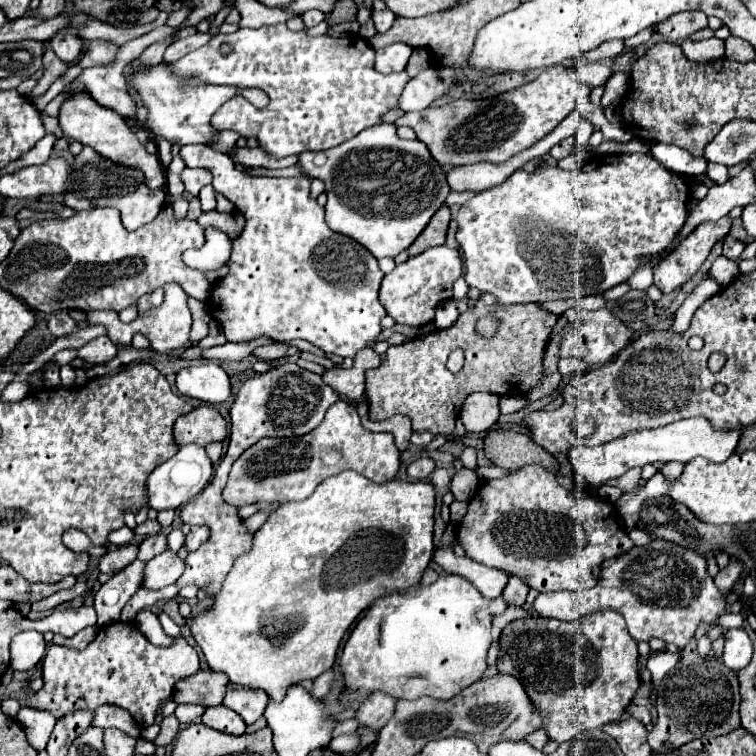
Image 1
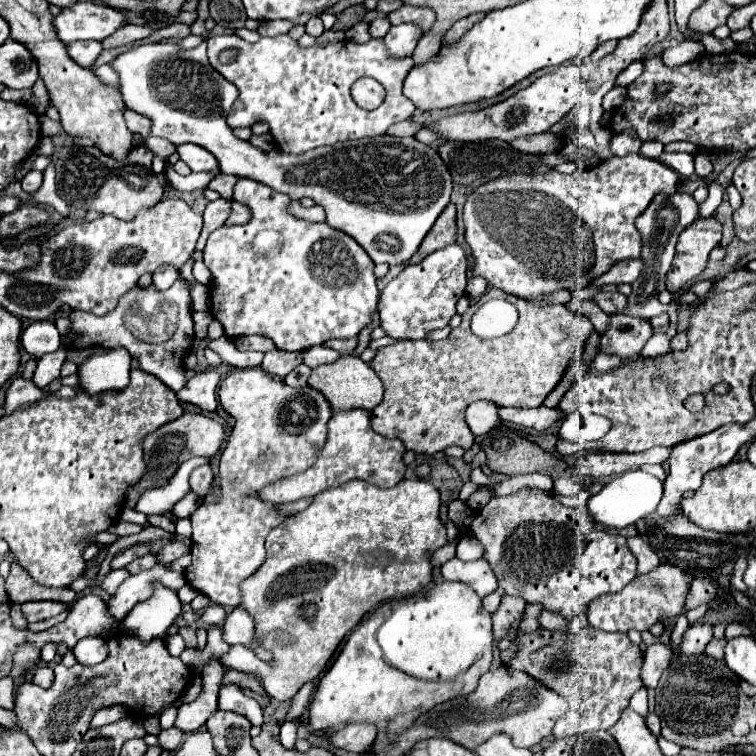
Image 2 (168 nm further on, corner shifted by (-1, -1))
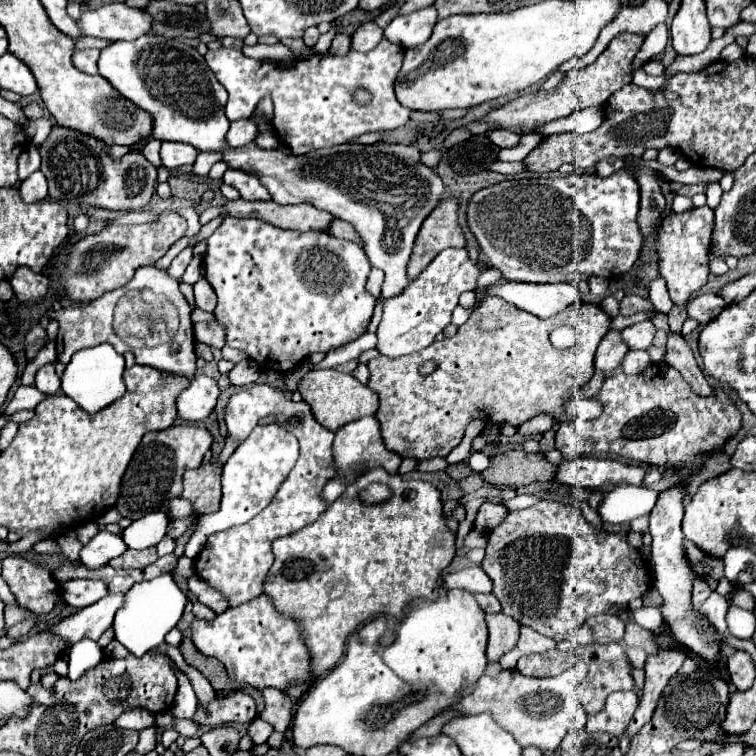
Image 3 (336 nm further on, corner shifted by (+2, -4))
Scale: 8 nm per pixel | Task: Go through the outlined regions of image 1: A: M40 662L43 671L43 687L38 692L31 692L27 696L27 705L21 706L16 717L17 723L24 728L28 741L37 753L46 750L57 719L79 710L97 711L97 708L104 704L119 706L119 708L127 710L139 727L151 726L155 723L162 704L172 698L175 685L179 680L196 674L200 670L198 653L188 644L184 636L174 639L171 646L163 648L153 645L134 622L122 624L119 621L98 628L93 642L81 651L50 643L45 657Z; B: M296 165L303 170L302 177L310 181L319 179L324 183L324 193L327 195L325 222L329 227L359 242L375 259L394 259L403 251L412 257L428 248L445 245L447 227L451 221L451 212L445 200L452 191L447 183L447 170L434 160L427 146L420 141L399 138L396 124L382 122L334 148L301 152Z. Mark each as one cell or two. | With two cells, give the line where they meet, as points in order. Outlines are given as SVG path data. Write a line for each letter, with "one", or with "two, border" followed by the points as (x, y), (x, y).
A: two, border (26, 706), (44, 709), (56, 719)
B: two, border (444, 205), (430, 218), (429, 222), (405, 250)

